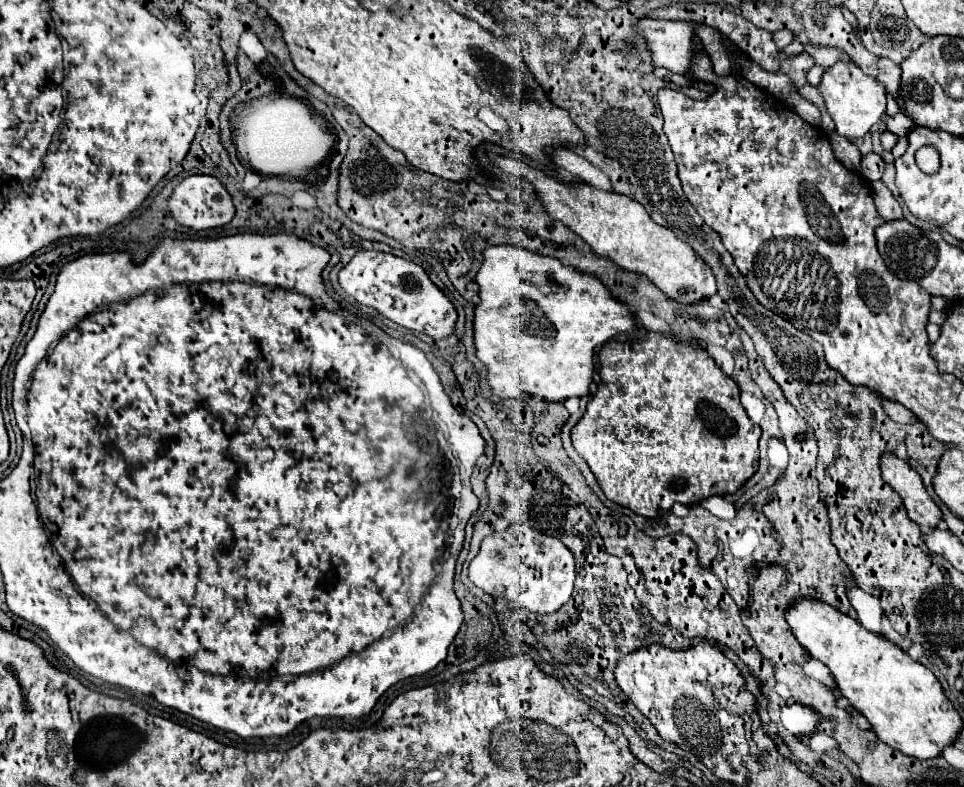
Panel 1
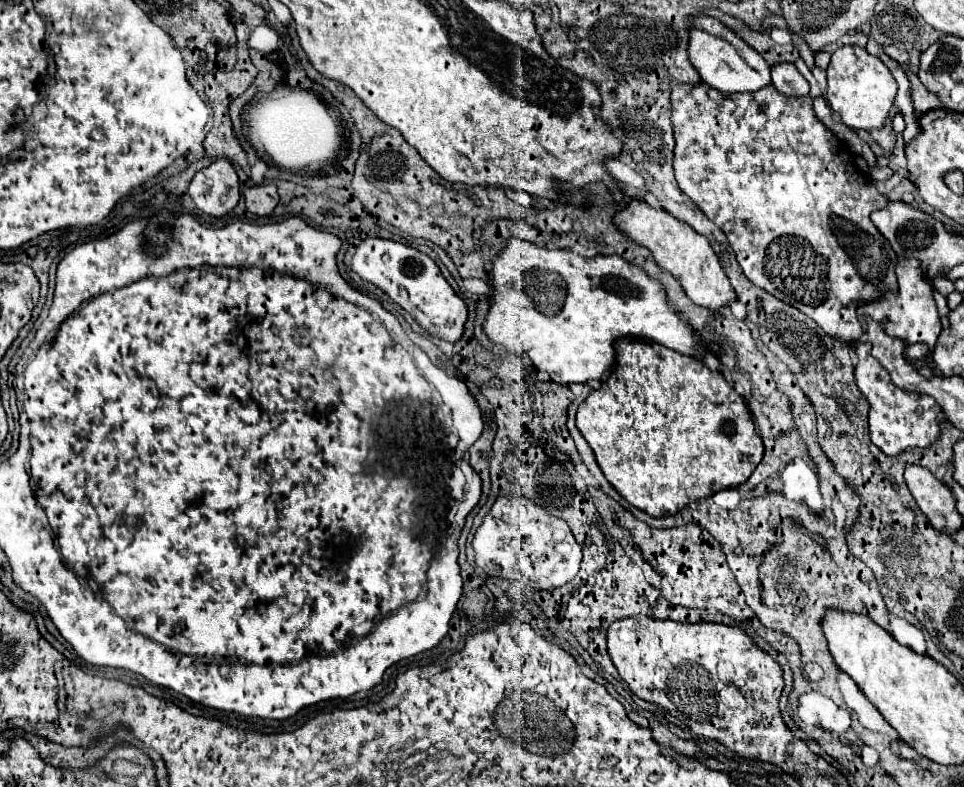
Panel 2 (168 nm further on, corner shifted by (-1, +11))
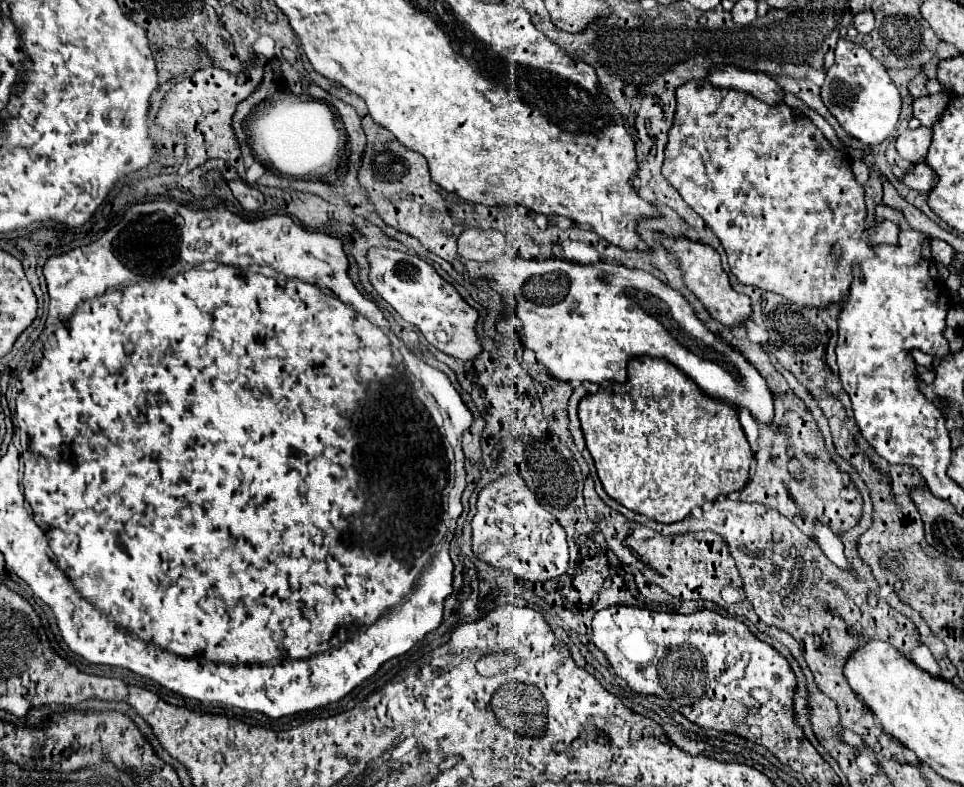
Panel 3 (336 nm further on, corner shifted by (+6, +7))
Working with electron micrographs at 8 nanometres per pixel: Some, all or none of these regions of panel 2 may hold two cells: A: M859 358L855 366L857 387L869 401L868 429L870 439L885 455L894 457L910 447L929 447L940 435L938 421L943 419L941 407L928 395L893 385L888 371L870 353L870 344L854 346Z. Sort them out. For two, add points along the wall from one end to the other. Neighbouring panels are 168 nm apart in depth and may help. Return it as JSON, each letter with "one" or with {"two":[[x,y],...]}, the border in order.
{"A":"one"}

